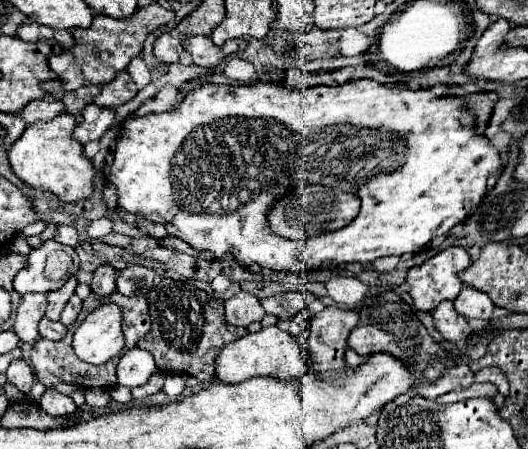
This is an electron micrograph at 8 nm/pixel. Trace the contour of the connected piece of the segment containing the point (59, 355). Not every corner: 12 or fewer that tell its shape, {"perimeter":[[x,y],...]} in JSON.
{"perimeter":[[40,339],[30,359],[42,385],[80,389],[116,385],[118,357],[88,365],[62,341]]}

